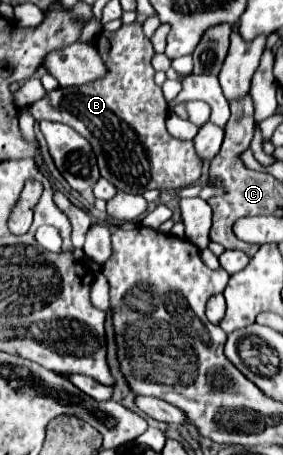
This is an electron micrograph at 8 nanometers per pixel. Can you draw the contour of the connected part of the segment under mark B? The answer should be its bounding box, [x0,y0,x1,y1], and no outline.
[29,23,203,193]

